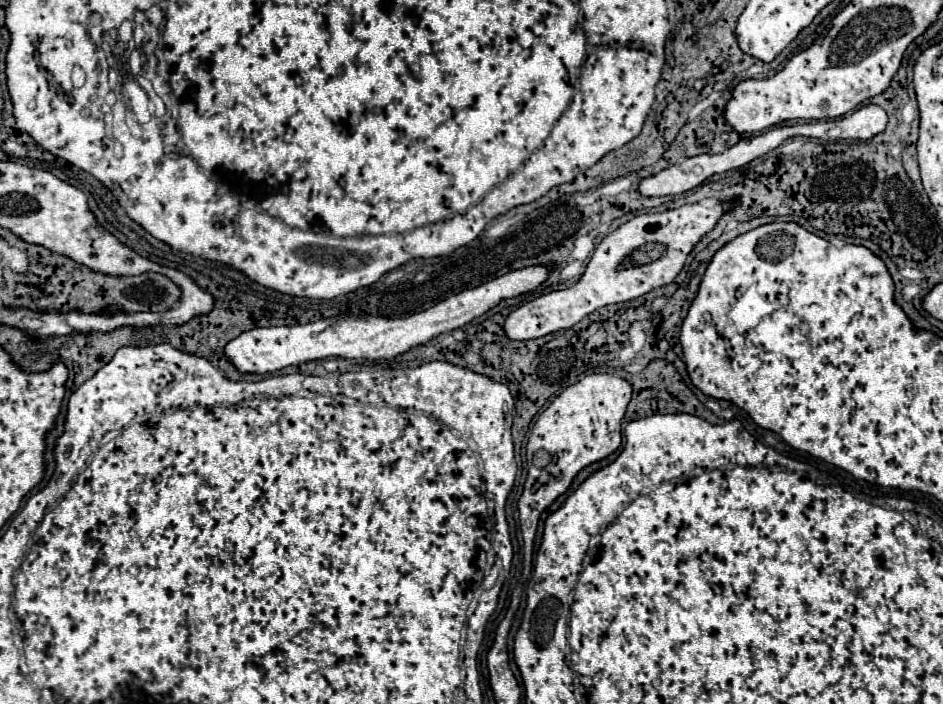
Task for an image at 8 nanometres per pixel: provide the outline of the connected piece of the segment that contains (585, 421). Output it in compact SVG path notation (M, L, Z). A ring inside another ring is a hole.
M591 374L577 384L565 388L533 424L527 442L529 472L523 484L521 498L517 502L523 534L523 552L527 558L533 554L533 538L541 512L571 486L571 480L581 468L589 466L591 462L603 460L621 446L621 418L629 400L629 382L615 374ZM537 450L545 450L551 456L551 462L545 468L537 468L531 464L531 458Z

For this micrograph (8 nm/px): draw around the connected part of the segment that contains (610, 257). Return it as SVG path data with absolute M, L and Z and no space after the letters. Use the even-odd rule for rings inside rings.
M717 202L713 208L701 204L685 204L661 214L635 216L621 228L607 234L593 252L585 274L577 284L565 290L549 292L525 302L507 316L505 328L511 340L531 340L545 334L573 328L593 310L607 304L621 304L647 294L653 288L663 288L681 272L693 246L715 228L719 218L733 208L733 202Z

